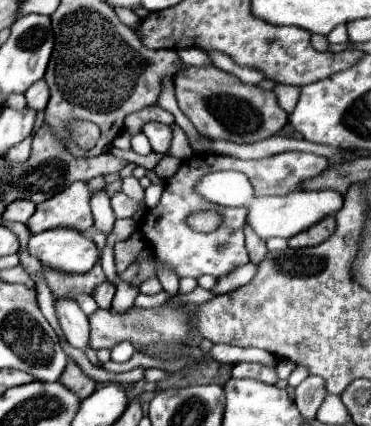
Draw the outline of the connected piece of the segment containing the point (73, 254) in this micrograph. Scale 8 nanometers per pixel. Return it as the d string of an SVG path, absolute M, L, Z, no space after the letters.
M50 228L42 234L34 234L28 242L30 254L40 262L66 270L70 274L82 274L98 264L98 246L76 228Z

